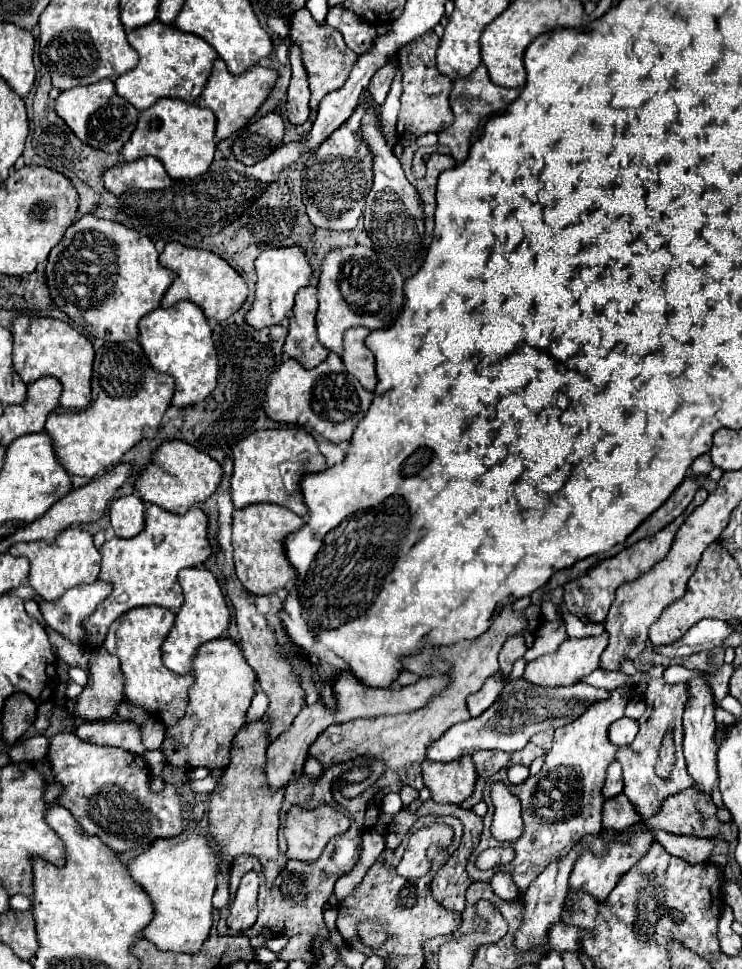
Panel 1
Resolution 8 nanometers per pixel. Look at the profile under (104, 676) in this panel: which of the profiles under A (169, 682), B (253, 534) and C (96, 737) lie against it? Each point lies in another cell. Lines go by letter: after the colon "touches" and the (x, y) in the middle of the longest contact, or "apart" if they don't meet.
A: touches (120, 669)
B: apart
C: touches (94, 720)

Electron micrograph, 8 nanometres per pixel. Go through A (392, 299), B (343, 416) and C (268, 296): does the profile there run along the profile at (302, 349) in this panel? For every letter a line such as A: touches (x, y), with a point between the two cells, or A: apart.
A: touches (315, 322)
B: touches (306, 367)
C: touches (294, 299)

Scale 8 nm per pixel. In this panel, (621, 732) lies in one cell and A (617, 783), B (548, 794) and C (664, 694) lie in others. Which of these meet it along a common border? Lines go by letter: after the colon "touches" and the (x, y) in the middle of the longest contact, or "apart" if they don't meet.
A: apart
B: touches (607, 730)
C: touches (634, 737)

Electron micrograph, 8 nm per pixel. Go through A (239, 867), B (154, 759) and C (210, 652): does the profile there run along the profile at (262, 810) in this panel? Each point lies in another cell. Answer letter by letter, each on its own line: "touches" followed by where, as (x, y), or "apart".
A: touches (246, 855)
B: apart
C: touches (231, 744)

